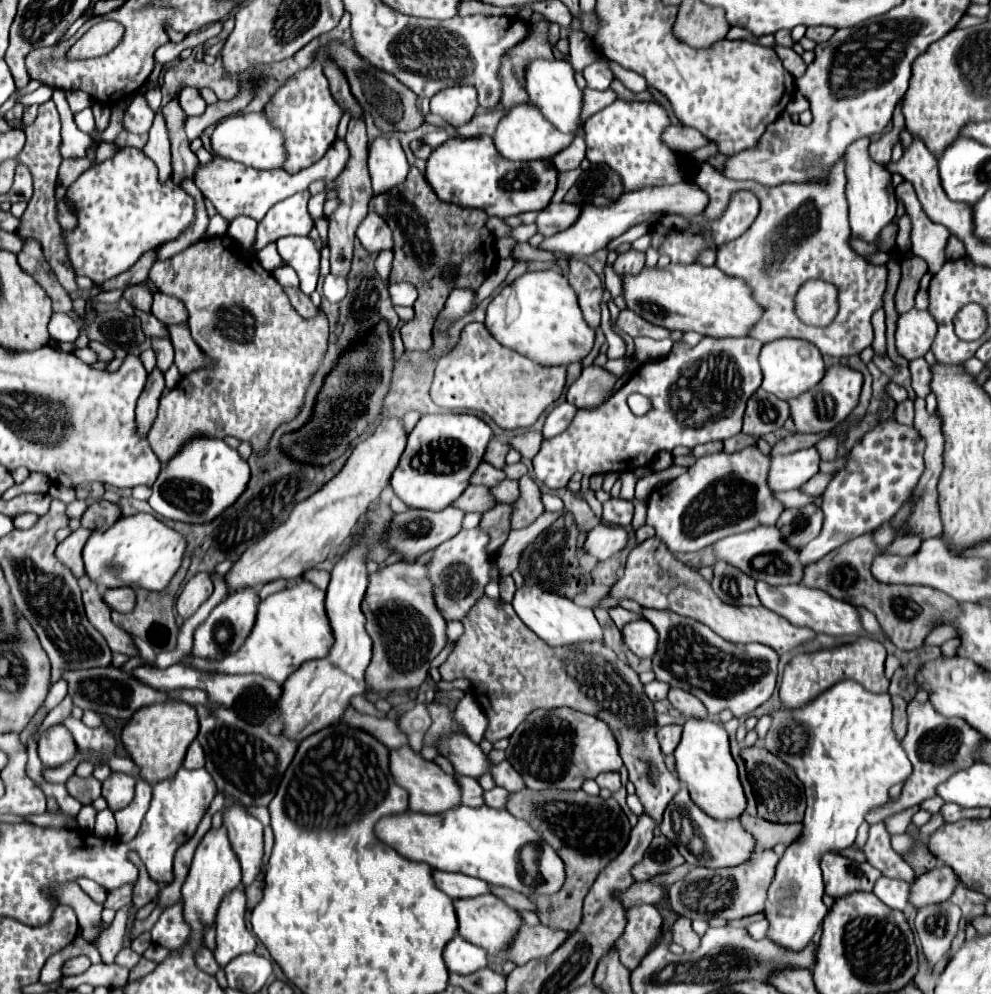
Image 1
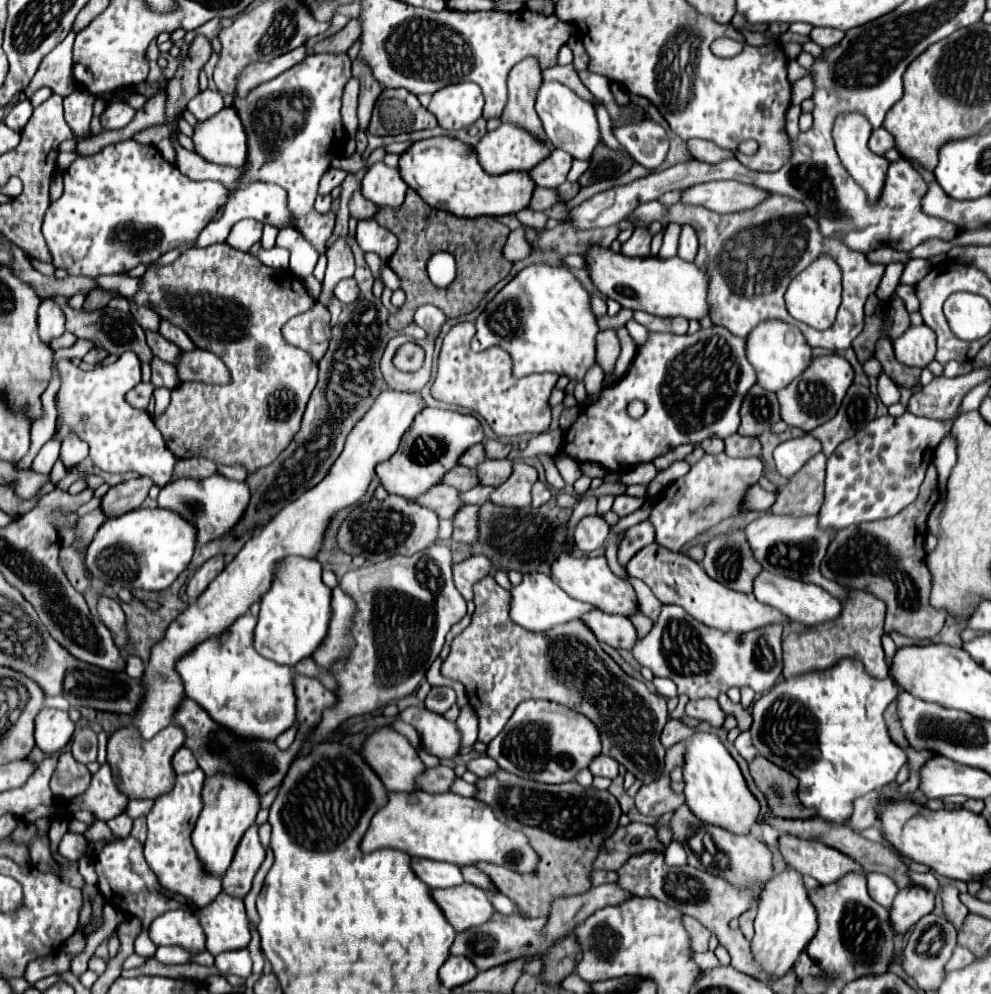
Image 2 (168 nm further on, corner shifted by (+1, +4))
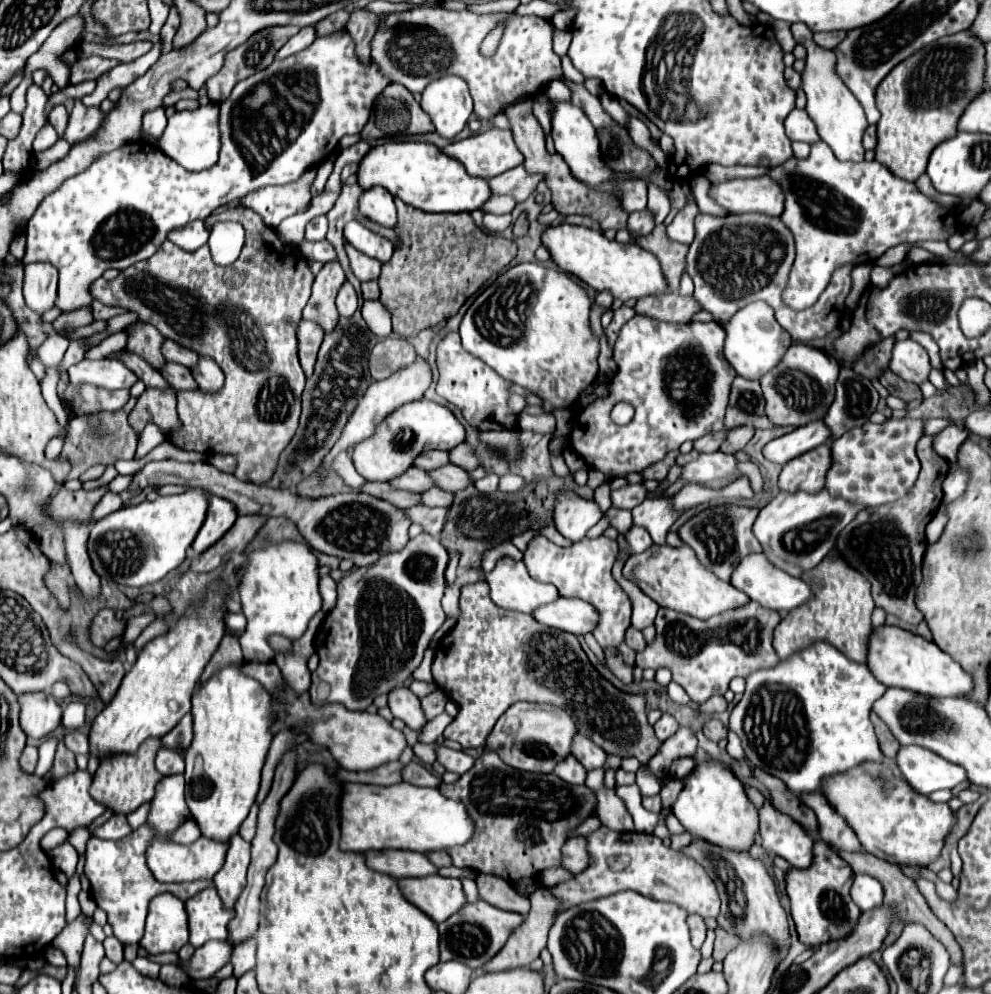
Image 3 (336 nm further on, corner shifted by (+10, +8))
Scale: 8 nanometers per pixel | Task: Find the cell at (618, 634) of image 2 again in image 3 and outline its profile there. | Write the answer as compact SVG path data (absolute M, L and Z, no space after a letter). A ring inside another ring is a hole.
M558 598L546 606L538 606L532 618L544 626L558 628L576 636L592 632L598 624L598 612L588 602L578 598Z

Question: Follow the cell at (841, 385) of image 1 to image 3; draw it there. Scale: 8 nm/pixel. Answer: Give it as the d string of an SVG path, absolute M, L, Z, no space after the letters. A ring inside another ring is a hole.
M792 344L786 350L782 362L766 372L758 382L762 386L762 396L766 400L766 416L774 426L804 426L812 420L826 416L830 402L834 400L834 384L838 380L838 362L836 358L824 354L806 344Z

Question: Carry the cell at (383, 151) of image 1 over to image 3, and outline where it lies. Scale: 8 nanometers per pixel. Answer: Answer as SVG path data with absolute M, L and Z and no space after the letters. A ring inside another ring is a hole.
M378 186L362 192L360 214L380 226L386 226L386 228L394 228L398 222L394 198L384 188L378 188Z

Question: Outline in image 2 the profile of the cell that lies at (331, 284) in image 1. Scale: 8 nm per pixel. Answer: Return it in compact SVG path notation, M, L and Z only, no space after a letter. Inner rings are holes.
M347 278L343 282L339 282L333 290L333 294L341 300L341 302L355 302L357 300L357 284L353 278Z

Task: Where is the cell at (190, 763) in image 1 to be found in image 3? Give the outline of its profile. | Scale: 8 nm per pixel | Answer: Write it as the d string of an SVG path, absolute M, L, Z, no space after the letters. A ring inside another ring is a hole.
M160 748L158 756L156 756L156 770L162 776L170 776L170 774L182 774L184 772L184 758L170 748Z

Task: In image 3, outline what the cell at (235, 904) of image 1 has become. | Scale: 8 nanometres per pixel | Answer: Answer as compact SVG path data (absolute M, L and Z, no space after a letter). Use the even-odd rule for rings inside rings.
M206 888L186 902L188 924L190 924L190 944L194 948L206 944L208 940L226 940L228 922L234 912L224 910L214 888Z

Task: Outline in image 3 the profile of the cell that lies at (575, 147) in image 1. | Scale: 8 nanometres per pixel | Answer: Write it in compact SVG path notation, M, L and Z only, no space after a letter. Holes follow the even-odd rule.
M522 166L518 168L512 168L496 178L490 178L490 190L494 196L500 196L500 194L508 194L516 200L516 204L524 202L534 190L536 186L540 184L540 176L538 174L528 174Z

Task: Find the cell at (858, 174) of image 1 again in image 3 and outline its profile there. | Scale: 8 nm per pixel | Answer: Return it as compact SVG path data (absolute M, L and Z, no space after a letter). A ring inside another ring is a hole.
M796 22L790 26L790 30L792 30L794 40L808 50L806 66L802 70L802 90L806 92L806 100L808 100L806 112L816 122L820 138L832 148L832 152L836 154L838 160L852 160L852 162L864 160L862 134L864 134L868 122L866 122L860 102L854 98L854 94L850 94L850 90L846 90L846 84L838 78L838 74L834 70L834 66L836 66L834 52L818 48L816 42L812 40L812 30L806 24Z

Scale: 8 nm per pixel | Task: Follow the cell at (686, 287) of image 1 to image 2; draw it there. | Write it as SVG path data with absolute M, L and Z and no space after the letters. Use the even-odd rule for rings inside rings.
M595 246L587 254L587 270L599 292L617 300L623 308L643 310L663 318L683 316L687 320L701 320L711 314L711 304L707 302L709 274L695 266L695 262L687 262L679 256L667 260L657 256L627 258L609 248Z

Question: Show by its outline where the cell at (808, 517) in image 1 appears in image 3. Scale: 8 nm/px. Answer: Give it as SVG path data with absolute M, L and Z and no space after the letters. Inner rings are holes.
M822 444L794 460L790 460L780 474L780 488L788 492L804 490L818 492L824 488L830 470L830 444Z

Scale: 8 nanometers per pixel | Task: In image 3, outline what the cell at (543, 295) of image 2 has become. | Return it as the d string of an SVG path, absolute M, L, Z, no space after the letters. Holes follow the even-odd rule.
M518 264L518 266L510 268L510 270L506 270L504 274L500 274L500 276L472 302L472 306L468 308L468 312L464 314L464 318L462 318L462 322L460 322L460 338L462 338L462 346L464 346L472 356L484 360L484 362L486 362L488 366L492 366L504 380L510 380L510 382L514 382L514 384L530 390L530 392L536 394L538 398L542 398L542 408L544 408L546 412L554 412L554 410L558 410L558 408L570 408L570 406L578 400L580 392L582 392L584 388L588 388L588 386L596 380L596 376L598 376L600 342L598 342L598 338L594 336L594 332L592 332L592 328L590 328L588 316L590 316L590 298L588 298L588 292L586 292L580 284L576 284L568 274L558 272L558 270L552 270L552 268L546 268L546 266L542 266L542 264Z

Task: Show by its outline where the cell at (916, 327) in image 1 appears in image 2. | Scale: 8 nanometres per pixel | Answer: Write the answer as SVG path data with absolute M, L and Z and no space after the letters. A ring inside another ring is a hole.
M927 324L909 326L895 342L895 358L907 366L925 368L935 358L935 332Z

